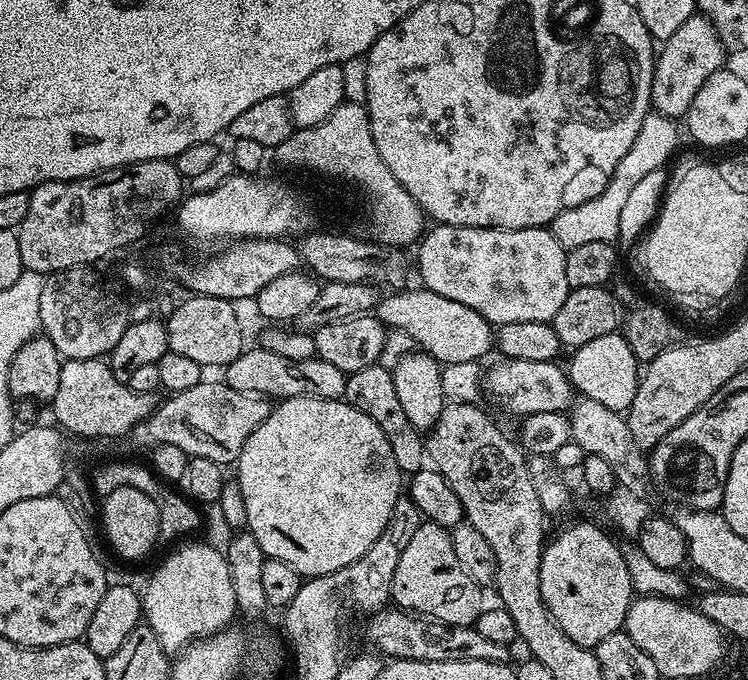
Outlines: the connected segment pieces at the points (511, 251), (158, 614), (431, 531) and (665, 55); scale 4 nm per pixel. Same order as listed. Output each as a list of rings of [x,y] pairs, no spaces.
[[[436,224],[425,231],[419,248],[416,260],[420,263],[423,287],[434,290],[434,294],[442,294],[442,298],[454,298],[454,302],[462,302],[462,306],[470,306],[470,310],[478,310],[478,314],[494,326],[510,322],[549,323],[554,314],[558,314],[562,302],[566,302],[570,291],[566,282],[567,251],[547,227],[506,230]]]
[[[184,542],[179,545],[177,552],[172,552],[156,569],[152,572],[152,577],[148,580],[148,585],[142,588],[142,620],[147,624],[150,630],[154,630],[154,634],[158,634],[158,642],[162,642],[162,650],[169,654],[179,654],[193,644],[196,640],[203,640],[206,636],[213,636],[215,632],[222,632],[225,628],[233,623],[232,619],[237,619],[238,609],[236,599],[234,598],[234,582],[230,582],[230,566],[228,565],[228,557],[223,551],[220,552],[216,548],[211,548],[208,544],[188,544],[192,542]]]
[[[421,522],[418,531],[410,537],[406,550],[402,550],[402,558],[398,558],[398,566],[392,575],[391,603],[403,611],[435,620],[438,624],[472,626],[482,611],[480,592],[481,585],[473,582],[470,574],[458,566],[451,531],[437,524]]]
[[[694,14],[670,38],[659,45],[652,65],[652,108],[659,115],[684,118],[694,94],[719,68],[725,67],[726,53],[714,26],[705,16]]]

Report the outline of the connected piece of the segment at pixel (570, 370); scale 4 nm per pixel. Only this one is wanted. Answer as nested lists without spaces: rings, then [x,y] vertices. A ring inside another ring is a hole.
[[[619,331],[602,334],[602,338],[594,338],[594,342],[586,342],[586,346],[575,349],[571,356],[566,371],[573,389],[583,399],[602,402],[602,406],[610,410],[626,413],[638,390],[642,368],[624,335]]]

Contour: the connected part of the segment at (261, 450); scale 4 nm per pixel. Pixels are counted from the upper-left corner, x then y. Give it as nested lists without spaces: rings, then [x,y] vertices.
[[[295,396],[289,400],[280,400],[262,422],[262,426],[258,426],[258,430],[254,430],[250,438],[246,438],[246,446],[242,446],[242,454],[240,459],[235,461],[235,468],[235,479],[242,490],[242,498],[246,498],[247,531],[252,532],[254,538],[258,538],[258,546],[262,546],[267,559],[294,566],[301,578],[325,576],[334,570],[342,570],[342,566],[350,566],[350,562],[358,562],[358,558],[362,558],[362,554],[366,554],[366,550],[370,550],[370,546],[378,542],[378,534],[382,534],[382,530],[386,530],[386,522],[390,522],[394,502],[402,498],[402,473],[398,462],[394,462],[394,450],[390,450],[386,434],[382,434],[378,422],[371,420],[367,414],[362,414],[362,410],[350,406],[343,398],[323,400],[317,396]]]

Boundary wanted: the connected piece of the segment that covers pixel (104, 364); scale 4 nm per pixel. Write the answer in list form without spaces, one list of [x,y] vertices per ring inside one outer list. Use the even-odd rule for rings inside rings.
[[[107,359],[98,360],[64,360],[60,366],[58,394],[50,402],[50,408],[56,415],[55,423],[65,433],[73,432],[76,436],[95,438],[101,436],[126,436],[137,428],[146,417],[155,410],[158,400],[153,393],[130,390],[127,382],[114,378],[112,365]]]

